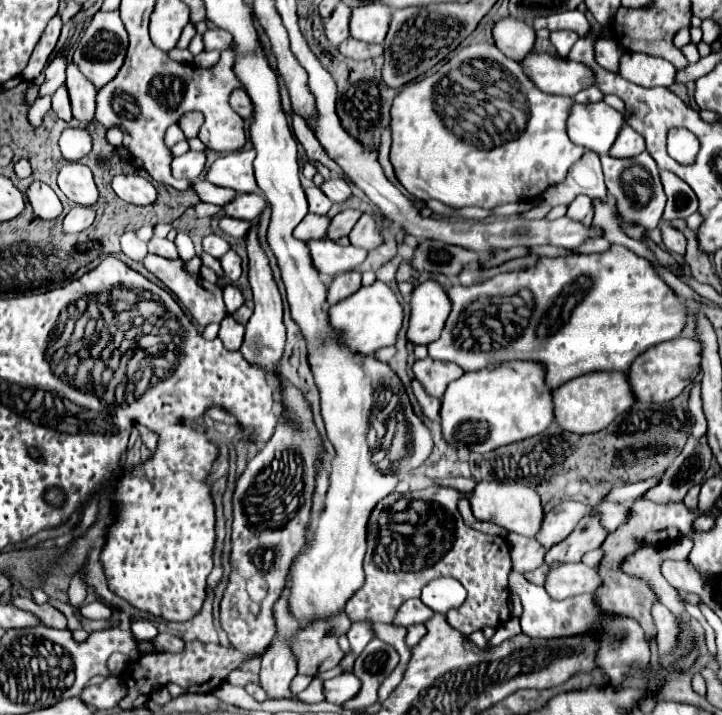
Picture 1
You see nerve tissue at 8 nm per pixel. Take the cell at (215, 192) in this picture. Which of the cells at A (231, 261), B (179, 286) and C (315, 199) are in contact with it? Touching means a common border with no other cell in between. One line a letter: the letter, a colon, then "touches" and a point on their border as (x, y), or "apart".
A: apart
B: apart
C: apart

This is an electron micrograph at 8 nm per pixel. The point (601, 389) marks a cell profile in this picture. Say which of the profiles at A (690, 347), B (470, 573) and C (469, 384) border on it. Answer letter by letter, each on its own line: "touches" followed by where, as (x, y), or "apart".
A: touches (632, 388)
B: apart
C: touches (553, 406)

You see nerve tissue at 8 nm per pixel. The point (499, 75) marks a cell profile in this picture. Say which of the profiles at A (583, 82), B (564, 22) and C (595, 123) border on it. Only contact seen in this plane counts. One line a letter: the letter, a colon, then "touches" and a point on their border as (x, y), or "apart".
A: touches (539, 87)
B: apart
C: touches (567, 131)

